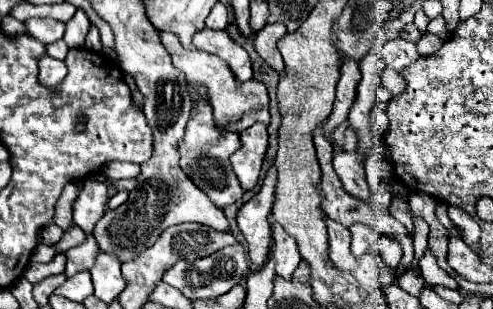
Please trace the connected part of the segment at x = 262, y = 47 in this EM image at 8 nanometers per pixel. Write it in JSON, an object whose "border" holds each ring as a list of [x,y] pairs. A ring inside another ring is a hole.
{"border":[[[267,23],[261,31],[255,33],[255,51],[259,53],[259,57],[277,73],[283,73],[283,59],[275,47],[275,43],[287,33],[285,25],[279,23]]]}

